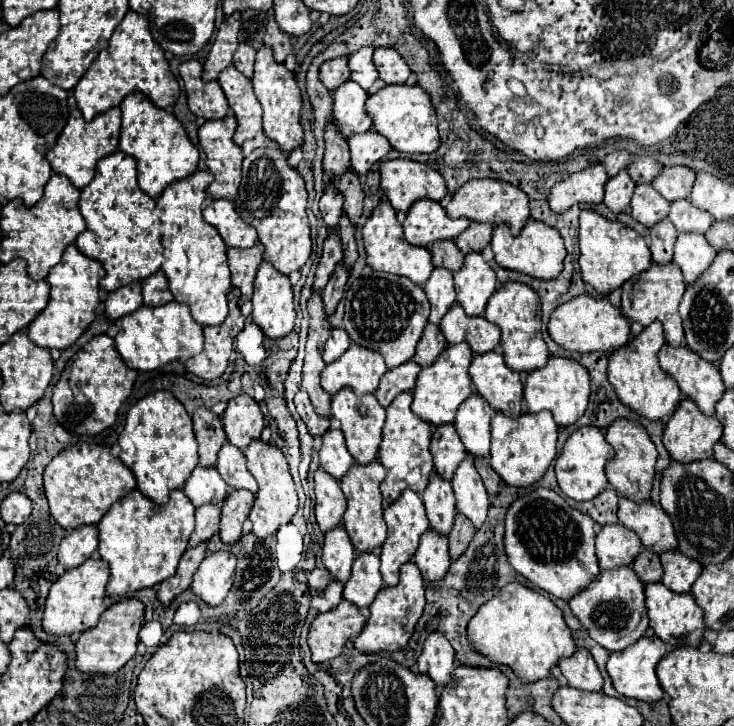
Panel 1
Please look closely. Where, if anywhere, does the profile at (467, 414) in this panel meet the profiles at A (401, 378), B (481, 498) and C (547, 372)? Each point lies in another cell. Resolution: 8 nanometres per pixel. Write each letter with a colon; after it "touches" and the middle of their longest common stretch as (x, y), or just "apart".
A: apart
B: touches (471, 454)
C: apart

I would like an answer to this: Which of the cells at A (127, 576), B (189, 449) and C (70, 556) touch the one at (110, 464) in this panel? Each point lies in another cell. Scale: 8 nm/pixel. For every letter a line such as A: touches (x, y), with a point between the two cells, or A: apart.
A: touches (113, 503)
B: touches (130, 469)
C: touches (81, 525)

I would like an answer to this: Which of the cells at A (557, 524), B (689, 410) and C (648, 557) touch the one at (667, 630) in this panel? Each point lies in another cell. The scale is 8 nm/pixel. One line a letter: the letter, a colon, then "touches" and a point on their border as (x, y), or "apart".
A: apart
B: apart
C: touches (652, 581)

